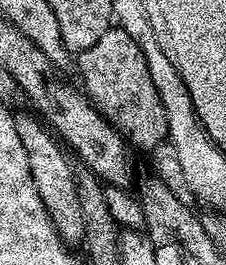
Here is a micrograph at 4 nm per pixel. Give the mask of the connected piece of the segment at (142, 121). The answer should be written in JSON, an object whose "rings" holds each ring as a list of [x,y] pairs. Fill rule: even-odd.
{"rings":[[[117,25],[111,26],[93,45],[93,49],[78,52],[82,90],[132,148],[151,151],[167,139],[167,118],[161,97],[149,77],[149,69],[137,41]]]}

